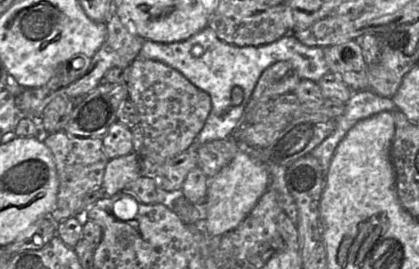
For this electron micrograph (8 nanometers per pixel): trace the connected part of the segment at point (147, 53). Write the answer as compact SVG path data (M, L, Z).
M208 26L186 40L160 43L144 40L138 54L142 59L163 62L179 71L194 86L206 92L211 98L212 109L204 127L196 137L191 149L209 141L232 136L244 121L244 111L262 72L278 61L288 61L301 79L318 82L327 74L329 67L324 58L324 48L307 46L292 33L278 40L260 46L235 46L220 40Z

